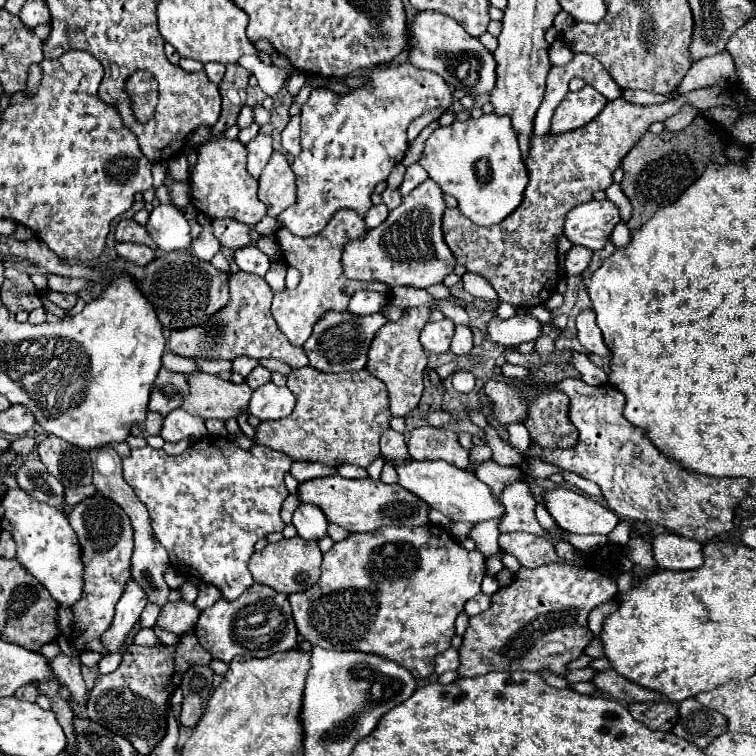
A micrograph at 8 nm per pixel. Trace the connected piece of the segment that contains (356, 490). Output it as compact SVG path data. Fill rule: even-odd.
M340 475L310 479L298 485L300 503L312 503L322 509L328 523L344 527L352 533L376 531L386 525L394 527L420 527L428 523L428 505L420 503L416 495L404 491L400 485L386 485L372 479L346 479Z

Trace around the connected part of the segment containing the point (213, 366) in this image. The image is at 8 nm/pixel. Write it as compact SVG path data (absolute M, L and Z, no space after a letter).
M190 357L190 361L194 361L198 365L198 369L202 371L208 371L208 373L226 373L230 371L232 363L230 361L222 361L222 359L202 359L202 357Z

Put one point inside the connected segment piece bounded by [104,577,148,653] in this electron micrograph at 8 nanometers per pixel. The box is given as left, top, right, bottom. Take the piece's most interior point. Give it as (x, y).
(133, 600)

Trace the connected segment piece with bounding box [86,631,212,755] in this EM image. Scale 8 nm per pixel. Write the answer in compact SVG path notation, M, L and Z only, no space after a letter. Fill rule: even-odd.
M184 633L178 645L160 647L140 647L132 645L130 653L124 655L120 667L110 675L100 675L88 697L88 719L108 727L116 735L128 739L136 751L148 755L156 743L164 737L166 711L170 693L180 685L184 671L192 665L208 665L210 653L204 651L194 637L194 633Z

